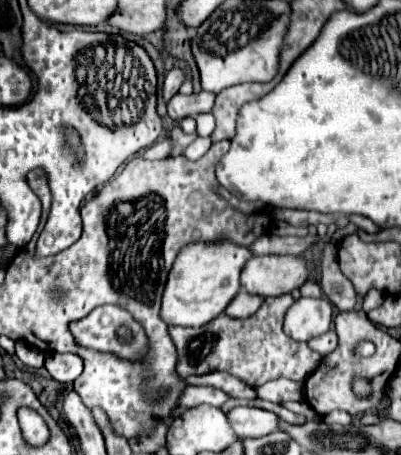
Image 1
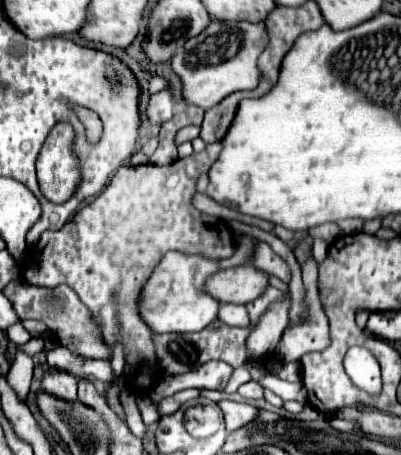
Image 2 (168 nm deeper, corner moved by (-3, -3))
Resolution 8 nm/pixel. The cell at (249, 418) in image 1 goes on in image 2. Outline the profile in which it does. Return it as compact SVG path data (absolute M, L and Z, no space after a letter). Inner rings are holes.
M221 400L217 402L217 406L221 408L223 416L225 416L225 428L227 432L233 432L249 422L253 422L253 418L257 416L257 408L245 402L235 402L235 400Z

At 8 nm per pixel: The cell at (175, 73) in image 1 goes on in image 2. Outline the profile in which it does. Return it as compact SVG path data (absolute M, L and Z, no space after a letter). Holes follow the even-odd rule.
M169 90L153 94L147 102L147 118L153 124L161 124L173 116L173 96Z

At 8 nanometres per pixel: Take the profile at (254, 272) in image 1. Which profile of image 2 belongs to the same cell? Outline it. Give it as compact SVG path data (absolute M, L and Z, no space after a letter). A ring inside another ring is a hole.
M237 266L229 270L219 270L209 276L205 290L219 304L247 304L261 296L267 286L267 272L253 266Z

